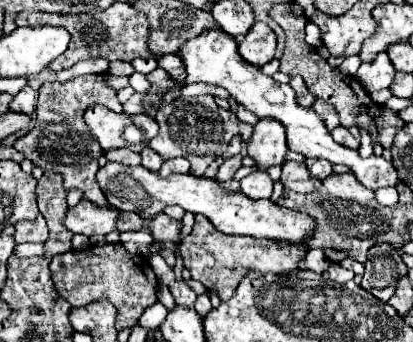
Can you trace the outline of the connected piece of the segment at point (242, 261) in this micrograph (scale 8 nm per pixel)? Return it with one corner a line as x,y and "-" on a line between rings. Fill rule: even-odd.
196,214
196,222
192,232
180,244
180,256
184,266
190,270
192,278
202,282
208,292
220,296
222,302
230,300
238,288
238,284
246,278
250,270
260,274
290,274
300,270
302,260
306,258
306,244
292,244
286,240
272,238
254,238
254,236
230,236
218,232
218,228
206,220
202,214

